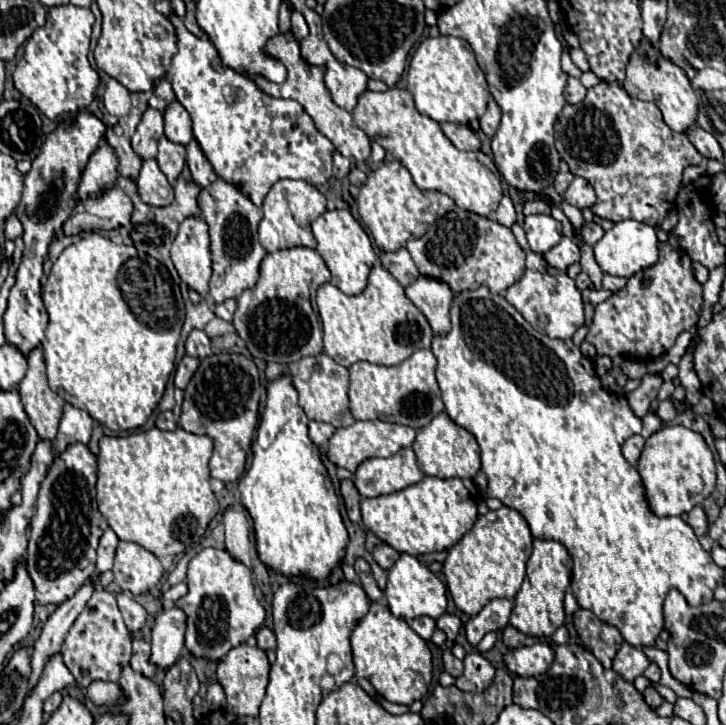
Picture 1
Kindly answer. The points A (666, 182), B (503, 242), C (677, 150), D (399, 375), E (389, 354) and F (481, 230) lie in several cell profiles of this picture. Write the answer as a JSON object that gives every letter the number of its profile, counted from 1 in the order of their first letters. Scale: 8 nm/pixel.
{"A":1,"B":2,"C":1,"D":3,"E":4,"F":2}

